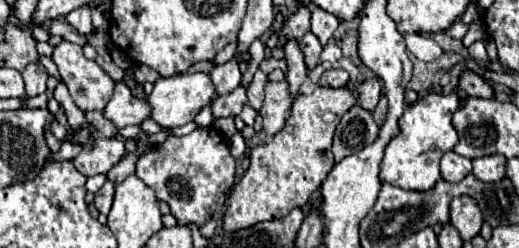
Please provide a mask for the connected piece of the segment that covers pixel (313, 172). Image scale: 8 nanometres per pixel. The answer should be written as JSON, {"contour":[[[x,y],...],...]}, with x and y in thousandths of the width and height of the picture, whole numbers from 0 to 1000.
{"contour":[[[611,343],[599,383],[572,383],[549,512],[511,585],[484,609],[484,673],[437,810],[430,923],[461,931],[499,891],[541,883],[568,835],[588,835],[645,665],[638,569],[653,496],[647,480],[665,464],[680,423],[684,391],[669,351],[638,359]]]}

